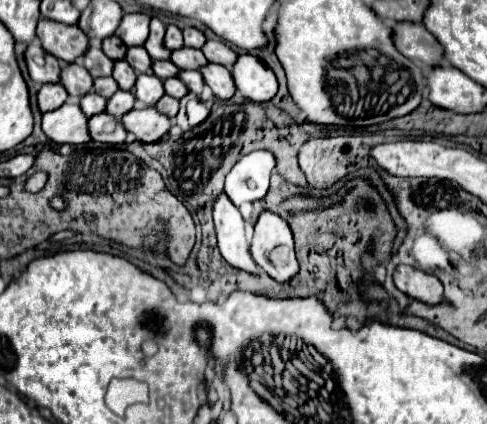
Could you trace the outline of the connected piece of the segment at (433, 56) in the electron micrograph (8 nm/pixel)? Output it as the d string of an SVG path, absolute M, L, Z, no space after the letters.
M399 24L393 30L395 46L403 56L427 66L443 66L443 46L423 24Z

